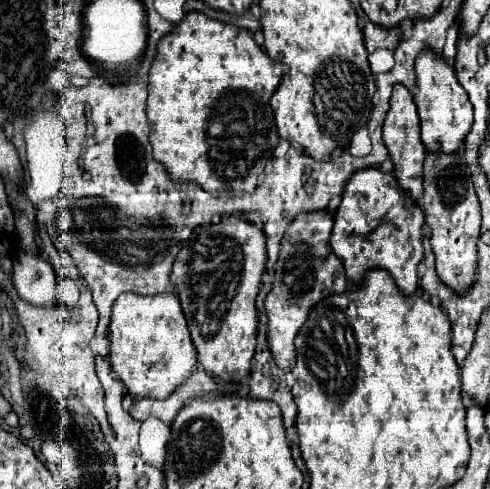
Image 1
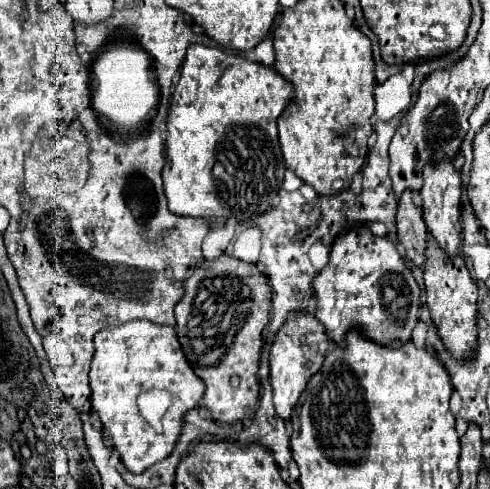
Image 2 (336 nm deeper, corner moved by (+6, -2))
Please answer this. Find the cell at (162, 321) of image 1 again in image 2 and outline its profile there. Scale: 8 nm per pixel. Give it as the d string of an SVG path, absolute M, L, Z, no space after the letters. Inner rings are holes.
M130 321L120 327L102 329L100 335L94 337L94 345L96 353L90 369L92 409L98 413L104 429L110 433L110 439L114 441L114 447L120 453L126 469L132 473L142 473L174 451L186 413L198 407L204 395L204 381L192 371L192 367L188 367L174 327L148 321Z

